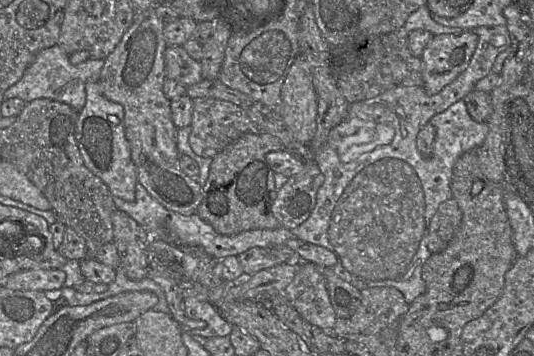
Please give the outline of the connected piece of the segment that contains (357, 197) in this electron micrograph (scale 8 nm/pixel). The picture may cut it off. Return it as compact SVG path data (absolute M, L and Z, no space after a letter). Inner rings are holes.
M506 26L476 27L469 31L478 37L470 62L467 68L439 93L430 96L422 86L398 86L371 99L349 105L344 120L330 131L325 143L313 153L313 160L324 176L324 182L317 191L316 204L309 218L292 230L279 227L222 235L197 213L185 216L167 210L152 198L139 182L136 184L135 200L128 202L113 196L115 206L139 223L151 239L176 245L199 246L216 260L238 256L254 247L279 247L293 238L319 245L335 254L337 263L332 267L334 273L358 290L394 287L402 293L406 302L411 304L426 288L421 274L423 264L431 255L426 244L430 220L439 205L452 198L450 184L453 167L464 153L479 148L488 133L488 124L475 122L471 118L463 98L474 89L479 80L491 72L496 57L510 46ZM428 122L435 128L435 138L432 155L424 158L417 149L416 138L420 129Z

